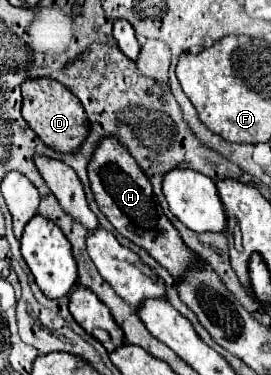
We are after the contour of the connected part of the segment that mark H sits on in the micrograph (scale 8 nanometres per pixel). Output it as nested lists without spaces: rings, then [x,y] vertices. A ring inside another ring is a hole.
[[[105,137],[105,141],[97,143],[97,149],[93,151],[87,165],[87,175],[95,201],[101,213],[111,221],[111,225],[123,237],[143,247],[173,277],[179,277],[187,269],[187,265],[195,261],[195,253],[181,241],[181,235],[165,217],[157,197],[153,195],[147,175],[137,165],[137,161],[133,161],[125,145],[121,145],[115,137]]]

